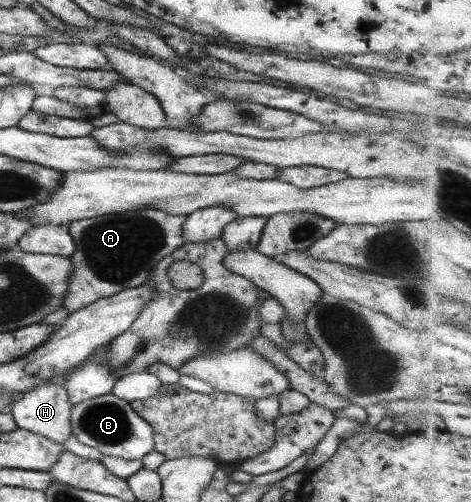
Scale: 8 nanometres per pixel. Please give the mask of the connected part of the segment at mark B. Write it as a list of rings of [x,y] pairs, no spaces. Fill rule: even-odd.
[[[111,392],[95,398],[85,399],[70,408],[71,433],[78,443],[93,447],[101,455],[141,460],[153,450],[153,431],[126,401],[114,397]]]

